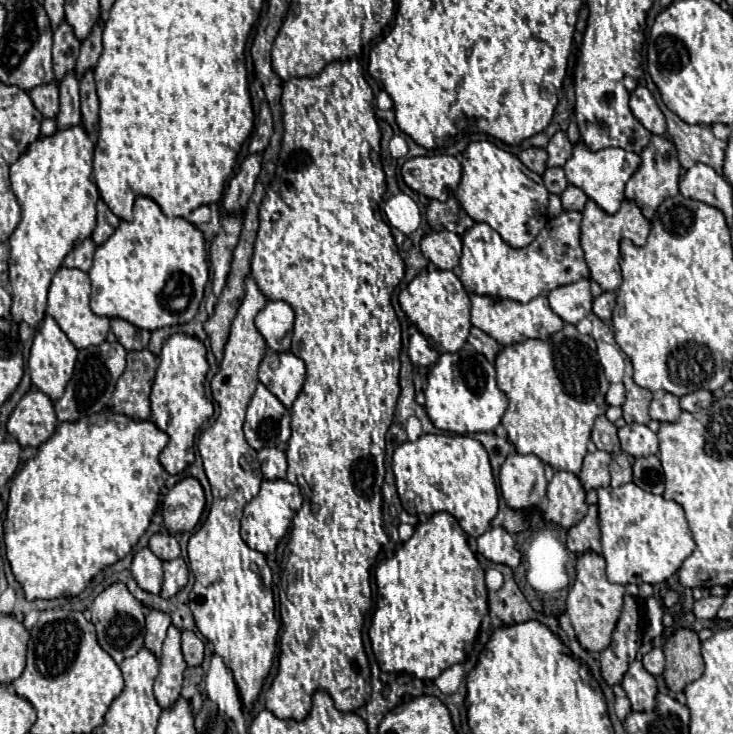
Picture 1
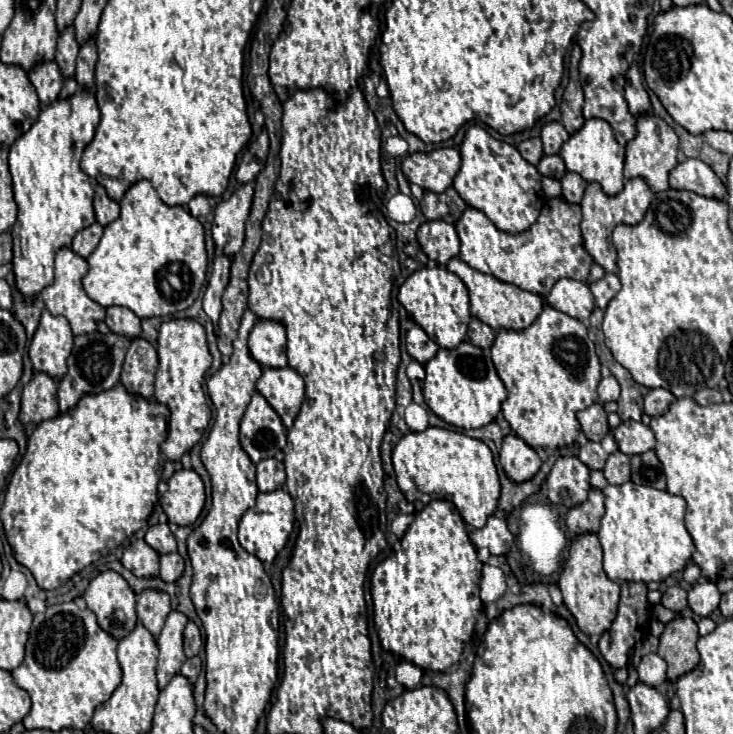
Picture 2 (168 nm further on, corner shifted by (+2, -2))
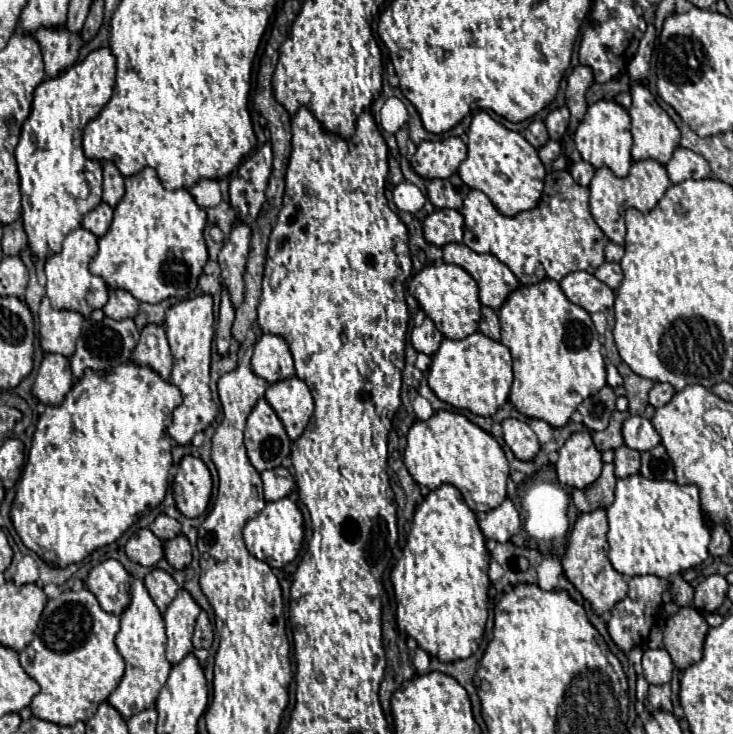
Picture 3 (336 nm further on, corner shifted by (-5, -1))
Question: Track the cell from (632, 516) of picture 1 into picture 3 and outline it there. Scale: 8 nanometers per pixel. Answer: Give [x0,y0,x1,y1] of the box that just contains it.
[606,474,712,578]

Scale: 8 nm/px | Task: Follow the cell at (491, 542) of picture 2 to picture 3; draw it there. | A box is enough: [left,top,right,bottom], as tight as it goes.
[478,498,520,542]

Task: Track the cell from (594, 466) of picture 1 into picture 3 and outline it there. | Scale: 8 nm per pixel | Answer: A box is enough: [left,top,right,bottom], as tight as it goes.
[592,410,628,452]

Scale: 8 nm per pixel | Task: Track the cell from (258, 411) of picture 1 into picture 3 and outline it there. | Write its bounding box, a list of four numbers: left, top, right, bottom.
[244,398,292,472]

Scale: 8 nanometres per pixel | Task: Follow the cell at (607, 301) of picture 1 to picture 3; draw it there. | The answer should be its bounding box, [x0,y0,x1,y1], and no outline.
[460,170,622,290]

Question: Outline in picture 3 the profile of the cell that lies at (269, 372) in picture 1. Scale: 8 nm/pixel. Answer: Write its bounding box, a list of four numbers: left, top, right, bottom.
[266,376,314,440]

